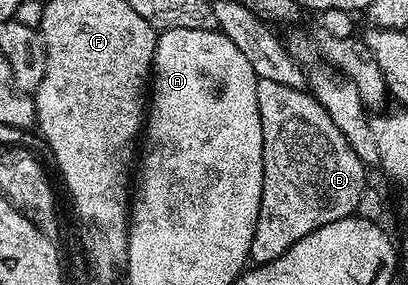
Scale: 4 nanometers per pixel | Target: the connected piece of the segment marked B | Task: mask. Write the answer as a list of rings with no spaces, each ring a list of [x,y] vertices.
[[[258,79],[255,101],[259,101],[259,117],[263,125],[263,193],[249,257],[254,264],[260,265],[275,261],[275,257],[283,257],[283,253],[287,253],[295,241],[307,237],[307,233],[331,225],[331,221],[350,218],[357,210],[359,197],[365,192],[367,167],[355,149],[347,145],[347,137],[339,133],[327,109],[323,109],[308,90]]]

